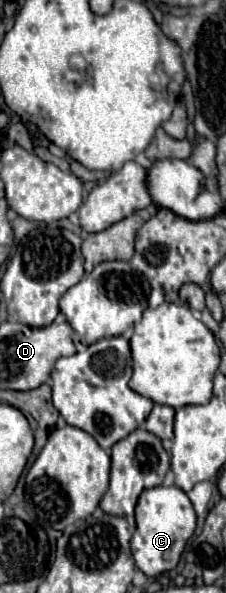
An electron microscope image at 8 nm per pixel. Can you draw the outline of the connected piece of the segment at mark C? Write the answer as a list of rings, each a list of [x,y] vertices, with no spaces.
[[[152,487],[144,489],[134,509],[136,527],[130,541],[136,567],[148,577],[156,577],[178,565],[186,541],[196,529],[196,513],[188,495],[178,487]]]

